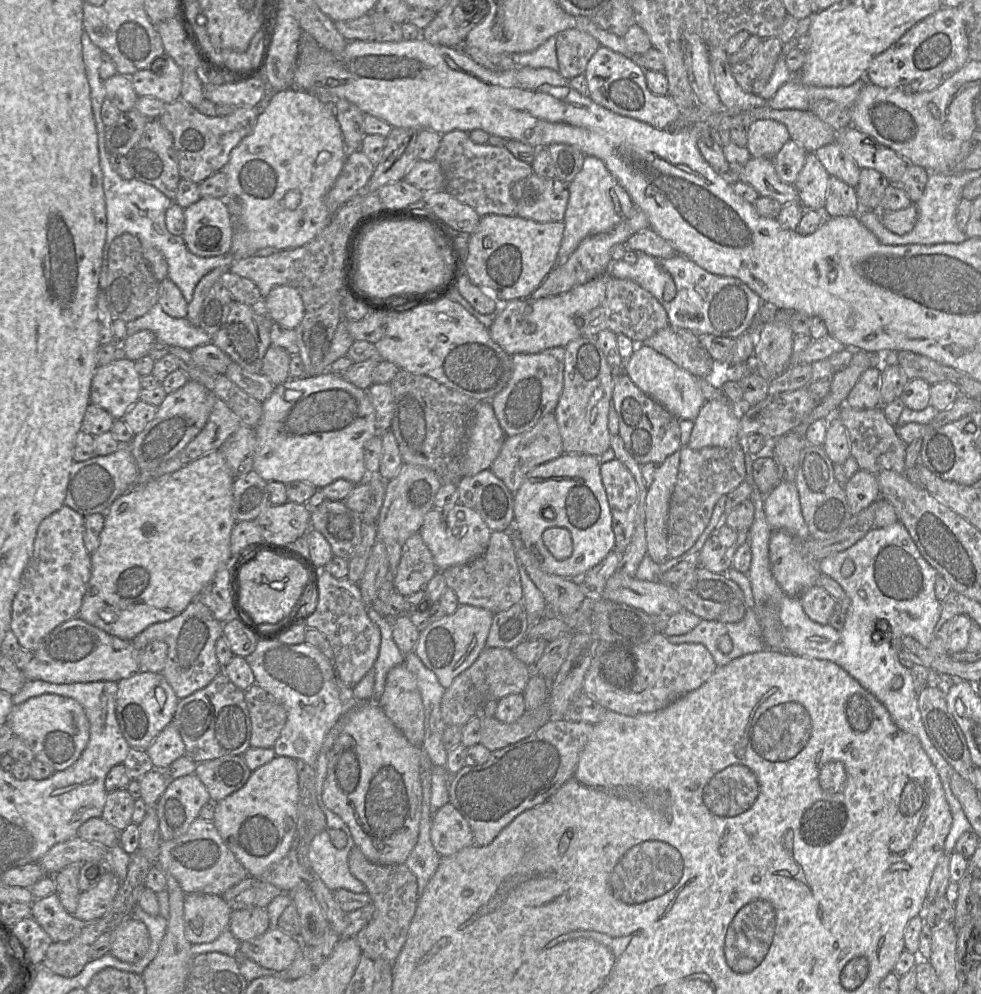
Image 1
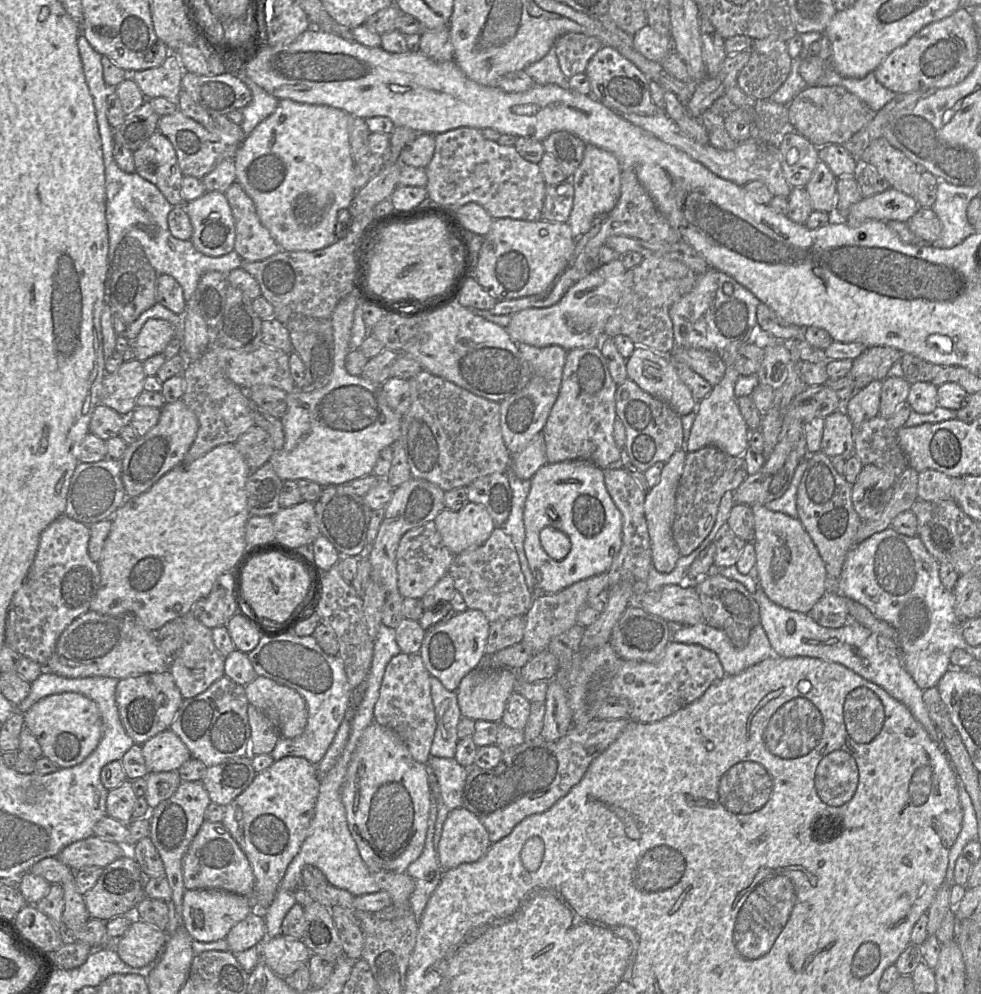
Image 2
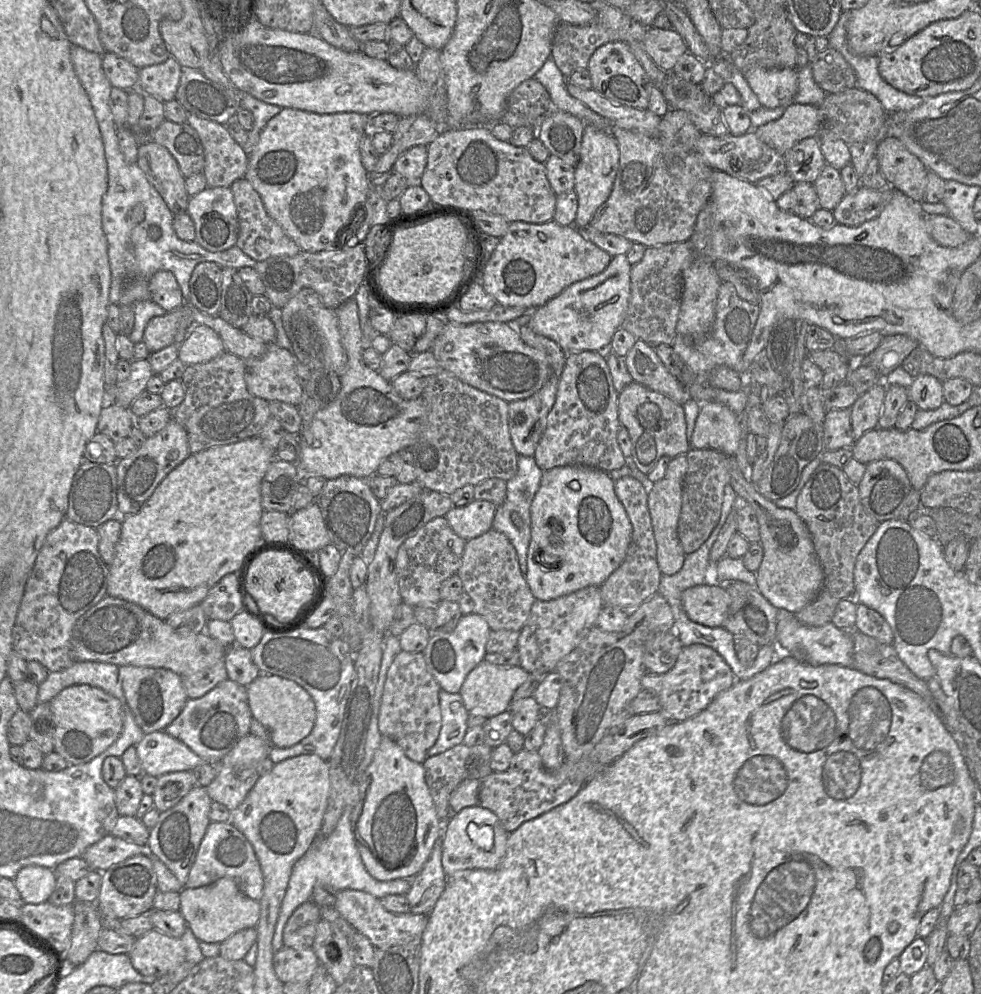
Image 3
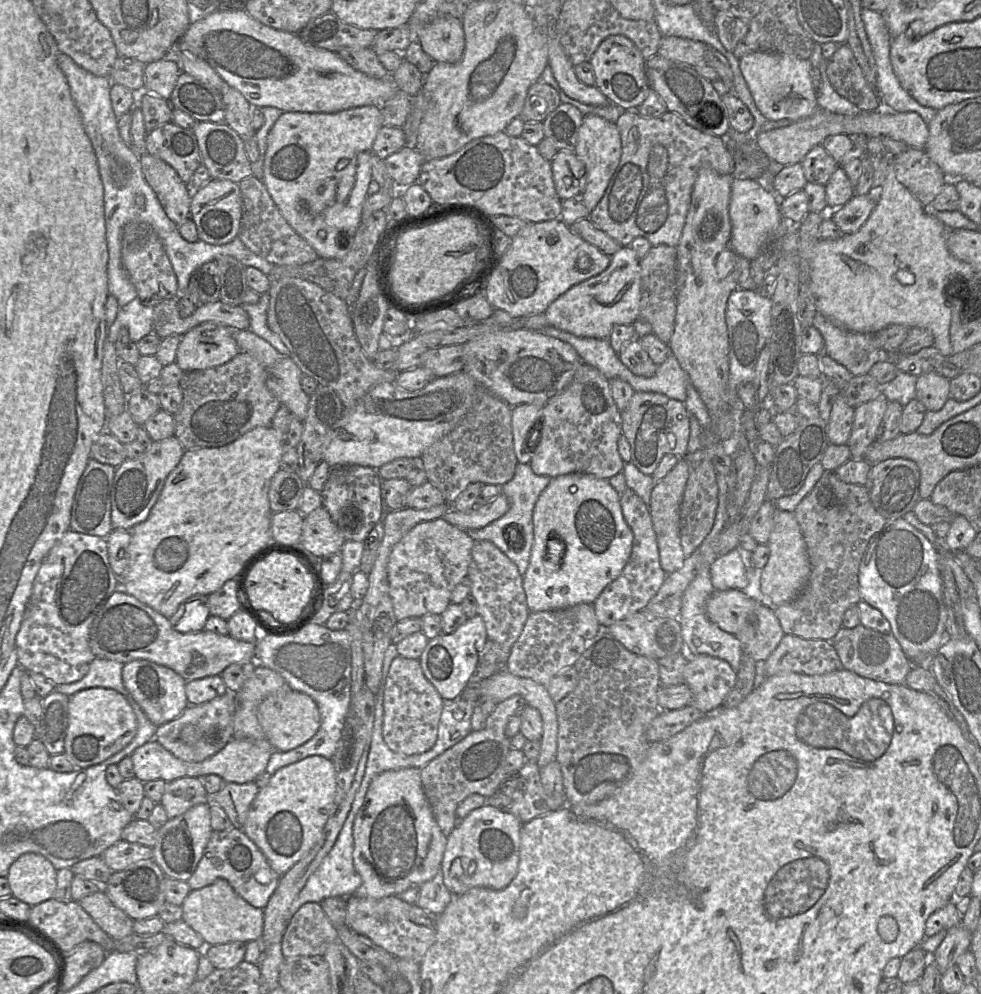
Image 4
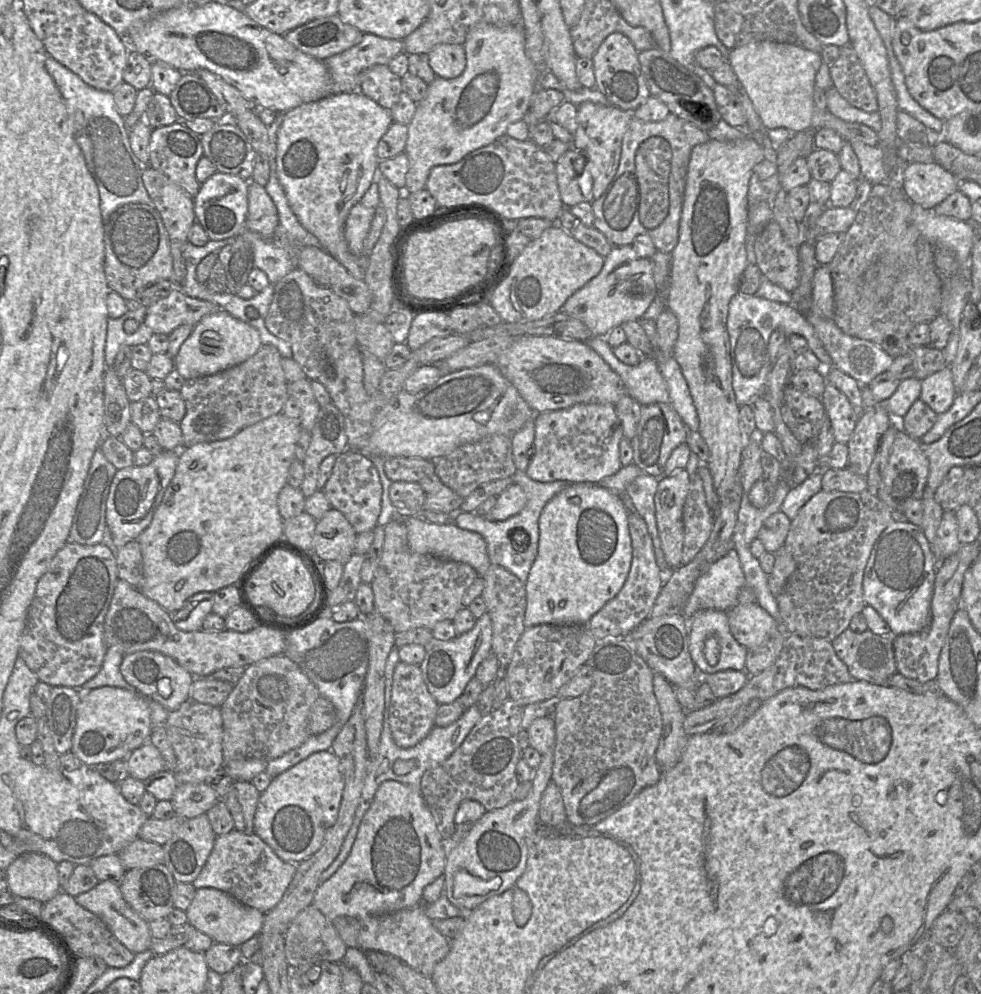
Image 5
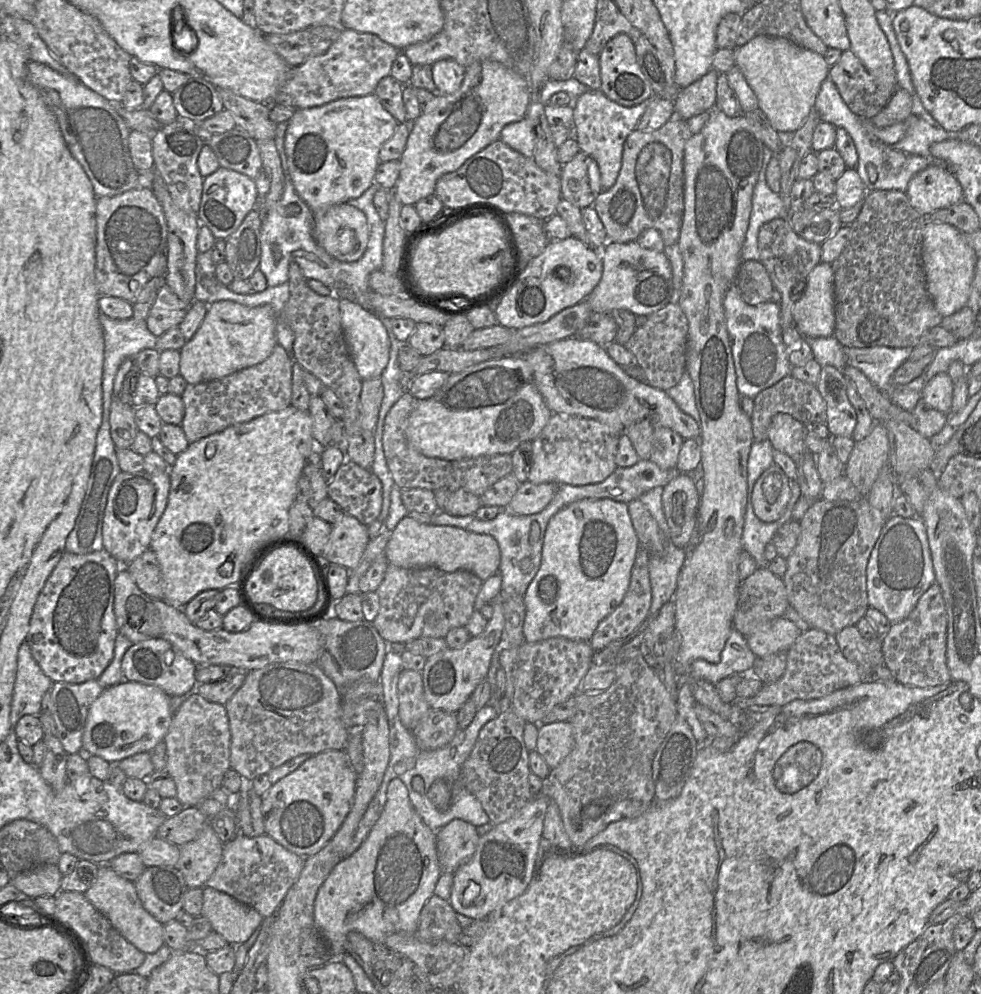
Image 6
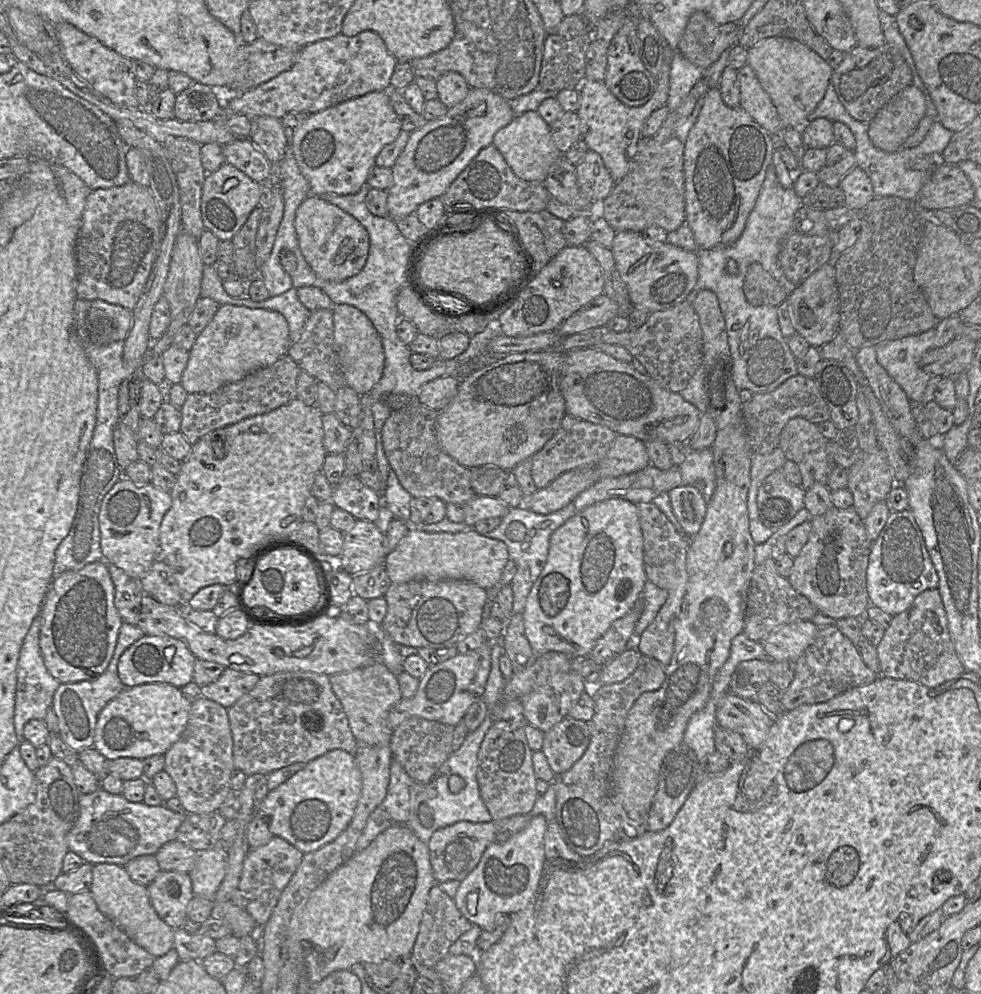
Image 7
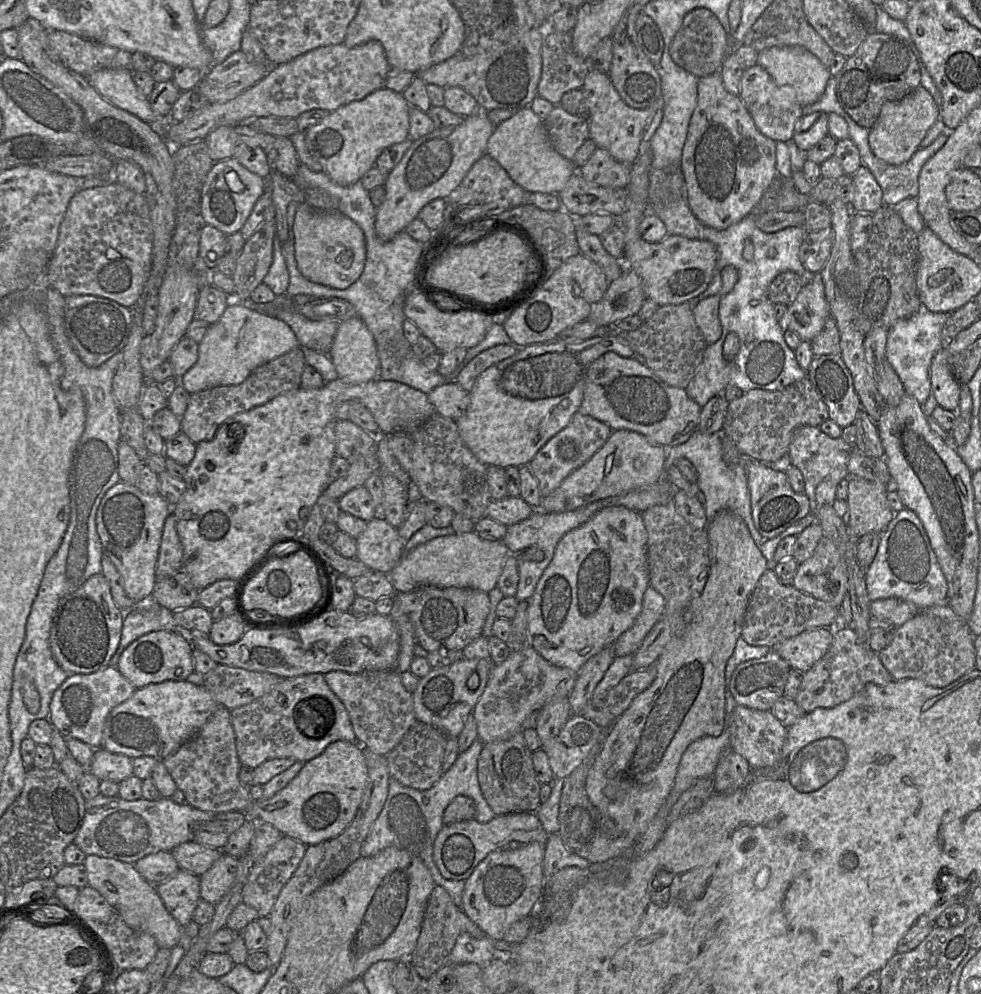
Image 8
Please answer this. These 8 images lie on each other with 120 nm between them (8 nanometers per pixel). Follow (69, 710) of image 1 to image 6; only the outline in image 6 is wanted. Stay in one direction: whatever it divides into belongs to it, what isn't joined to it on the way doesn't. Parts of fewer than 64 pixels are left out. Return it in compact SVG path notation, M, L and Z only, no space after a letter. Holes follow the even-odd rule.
M123 681L105 688L89 708L82 750L86 755L99 756L108 762L149 752L168 732L173 717L170 698L161 688L141 682Z

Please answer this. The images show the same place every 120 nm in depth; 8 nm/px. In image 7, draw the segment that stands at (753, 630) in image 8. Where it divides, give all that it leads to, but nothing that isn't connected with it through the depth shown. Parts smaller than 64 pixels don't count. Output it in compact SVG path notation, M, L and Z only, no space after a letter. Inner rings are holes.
M769 558L753 570L747 592L743 633L755 642L765 641L775 630L796 621L810 621L820 613L817 607L804 595L797 592L788 579L780 576L775 560Z

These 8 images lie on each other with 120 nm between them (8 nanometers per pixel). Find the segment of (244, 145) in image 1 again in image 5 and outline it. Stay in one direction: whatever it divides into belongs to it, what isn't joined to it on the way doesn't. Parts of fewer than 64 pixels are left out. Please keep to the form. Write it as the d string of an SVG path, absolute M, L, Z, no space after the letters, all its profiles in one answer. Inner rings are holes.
M359 91L330 95L288 110L277 133L277 175L289 205L301 225L319 240L321 247L343 265L352 276L364 280L366 270L352 254L345 239L344 226L351 208L358 204L378 176L377 146L394 122L391 111Z

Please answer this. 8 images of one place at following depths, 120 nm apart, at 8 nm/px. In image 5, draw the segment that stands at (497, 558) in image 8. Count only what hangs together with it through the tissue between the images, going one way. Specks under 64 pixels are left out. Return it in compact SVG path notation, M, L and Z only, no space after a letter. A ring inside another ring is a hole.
M411 516L403 519L405 519L407 528L408 544L413 552L466 563L475 569L478 577L483 576L490 567L491 562L487 552L487 545L479 533L461 529L454 523L431 523L421 516Z

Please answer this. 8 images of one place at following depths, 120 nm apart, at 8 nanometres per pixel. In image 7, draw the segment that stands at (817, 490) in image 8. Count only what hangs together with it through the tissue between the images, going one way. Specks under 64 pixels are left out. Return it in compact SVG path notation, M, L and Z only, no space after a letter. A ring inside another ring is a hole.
M802 417L790 419L780 433L778 447L799 467L804 490L815 483L826 484L832 465L836 464L827 455L827 442L817 424Z

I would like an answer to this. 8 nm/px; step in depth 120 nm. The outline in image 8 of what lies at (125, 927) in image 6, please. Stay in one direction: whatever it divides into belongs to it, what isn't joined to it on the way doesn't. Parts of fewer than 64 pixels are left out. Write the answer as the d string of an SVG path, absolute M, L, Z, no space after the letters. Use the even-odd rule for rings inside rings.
M87 855L83 865L87 871L88 885L96 889L117 910L128 926L152 935L159 948L171 949L180 944L183 927L167 911L155 886L139 874L134 864Z

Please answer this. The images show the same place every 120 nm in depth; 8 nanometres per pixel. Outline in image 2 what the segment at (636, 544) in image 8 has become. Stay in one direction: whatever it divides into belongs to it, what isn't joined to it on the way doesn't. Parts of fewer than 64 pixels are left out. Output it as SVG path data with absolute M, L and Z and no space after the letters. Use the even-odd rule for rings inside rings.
M566 460L546 463L531 478L523 521L525 528L524 552L534 577L536 590L542 594L557 593L581 580L607 573L617 557L622 543L622 515L609 495L604 470L587 460ZM552 527L566 534L571 543L568 555L561 561L552 559L540 545L540 532Z

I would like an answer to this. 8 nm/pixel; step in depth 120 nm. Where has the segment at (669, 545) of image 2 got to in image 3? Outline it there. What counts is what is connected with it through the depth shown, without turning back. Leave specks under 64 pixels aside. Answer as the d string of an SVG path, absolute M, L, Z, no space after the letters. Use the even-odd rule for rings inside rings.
M686 454L678 455L670 460L665 475L653 483L648 493L648 509L650 512L654 537L657 545L657 563L664 575L673 575L683 566L686 553L678 537L678 520L682 505L683 480L688 468Z

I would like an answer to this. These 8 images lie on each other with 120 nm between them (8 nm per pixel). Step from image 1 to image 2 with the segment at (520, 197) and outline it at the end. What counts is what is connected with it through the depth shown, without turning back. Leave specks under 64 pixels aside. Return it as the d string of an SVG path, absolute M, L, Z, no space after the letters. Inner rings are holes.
M571 179L557 185L547 185L541 219L550 222L567 222L574 201Z

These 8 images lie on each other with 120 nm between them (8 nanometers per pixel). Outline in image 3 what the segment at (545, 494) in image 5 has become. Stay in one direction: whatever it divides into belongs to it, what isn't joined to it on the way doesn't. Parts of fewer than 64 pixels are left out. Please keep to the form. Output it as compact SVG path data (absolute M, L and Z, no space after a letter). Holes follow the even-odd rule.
M518 455L517 473L507 482L504 502L497 507L492 529L504 534L515 548L519 568L523 576L527 572L527 551L531 537L530 507L539 489L543 471L538 467L533 456Z

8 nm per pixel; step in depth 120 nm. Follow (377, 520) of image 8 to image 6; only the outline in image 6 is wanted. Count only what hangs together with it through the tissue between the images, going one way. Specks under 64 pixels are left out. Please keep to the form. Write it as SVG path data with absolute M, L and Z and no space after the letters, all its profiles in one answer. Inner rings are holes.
M348 514L331 525L330 538L321 556L331 564L353 570L358 566L370 541L367 526Z

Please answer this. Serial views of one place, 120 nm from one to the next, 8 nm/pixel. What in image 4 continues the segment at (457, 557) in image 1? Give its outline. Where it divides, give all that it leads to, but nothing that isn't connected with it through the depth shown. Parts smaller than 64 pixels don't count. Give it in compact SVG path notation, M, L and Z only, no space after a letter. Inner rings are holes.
M499 494L486 504L476 505L469 511L450 509L445 519L450 524L463 530L480 529L502 517L509 509L508 499Z

